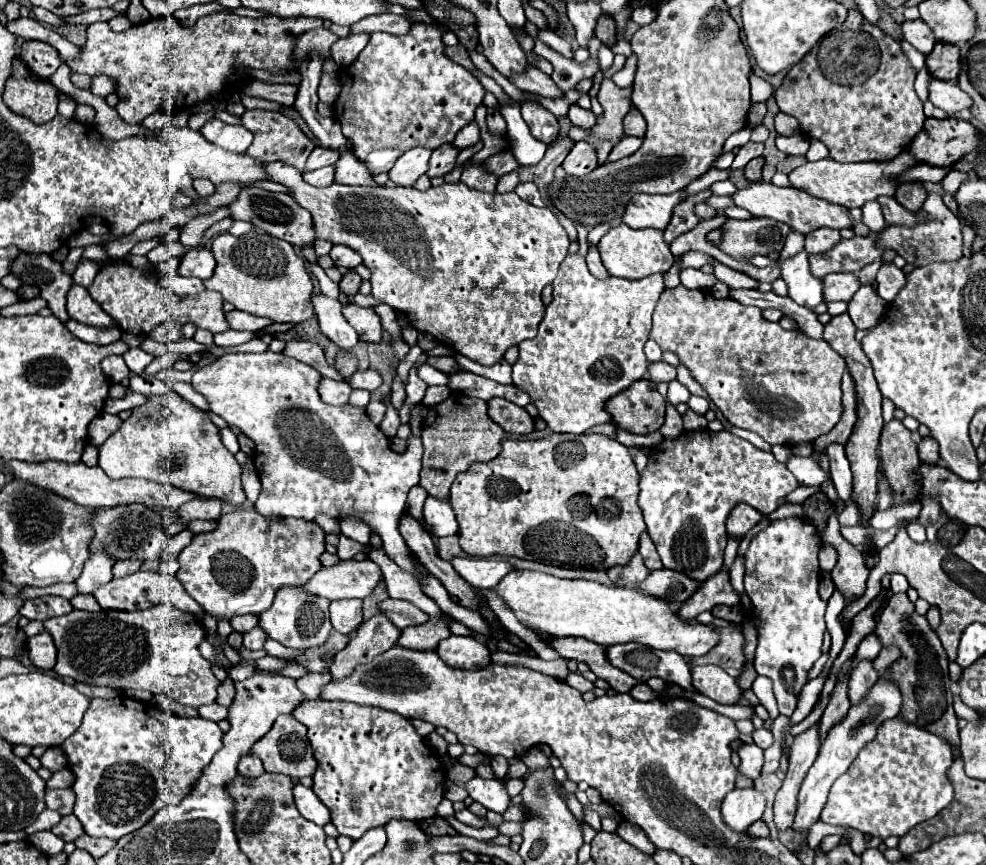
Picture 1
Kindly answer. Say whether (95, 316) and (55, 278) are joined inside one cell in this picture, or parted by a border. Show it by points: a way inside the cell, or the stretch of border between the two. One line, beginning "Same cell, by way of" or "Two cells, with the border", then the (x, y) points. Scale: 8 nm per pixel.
Two cells, with the border (70, 319), (66, 308), (66, 296), (69, 292), (69, 289), (71, 288), (71, 285), (74, 284)

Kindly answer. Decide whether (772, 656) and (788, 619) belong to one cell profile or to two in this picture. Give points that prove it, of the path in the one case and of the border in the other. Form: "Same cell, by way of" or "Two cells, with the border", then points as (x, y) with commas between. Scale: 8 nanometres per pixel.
Same cell, by way of (778, 637)

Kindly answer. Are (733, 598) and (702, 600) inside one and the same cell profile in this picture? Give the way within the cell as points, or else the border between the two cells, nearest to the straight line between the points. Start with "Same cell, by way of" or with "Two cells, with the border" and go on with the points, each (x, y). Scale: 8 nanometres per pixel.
Same cell, by way of (718, 598)

